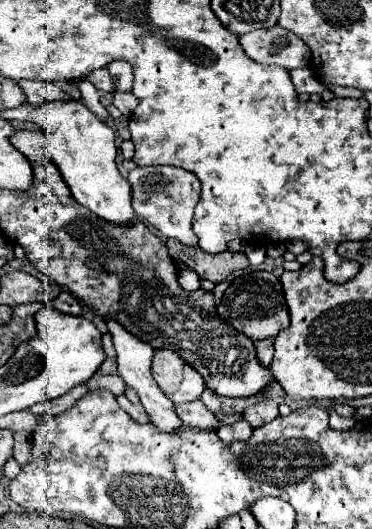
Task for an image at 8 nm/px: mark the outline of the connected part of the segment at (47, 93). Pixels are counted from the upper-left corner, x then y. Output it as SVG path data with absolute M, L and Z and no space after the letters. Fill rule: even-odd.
M18 80L18 86L24 90L28 102L34 106L40 106L52 98L56 98L56 100L70 98L58 86L54 86L52 82L44 82L44 80Z

